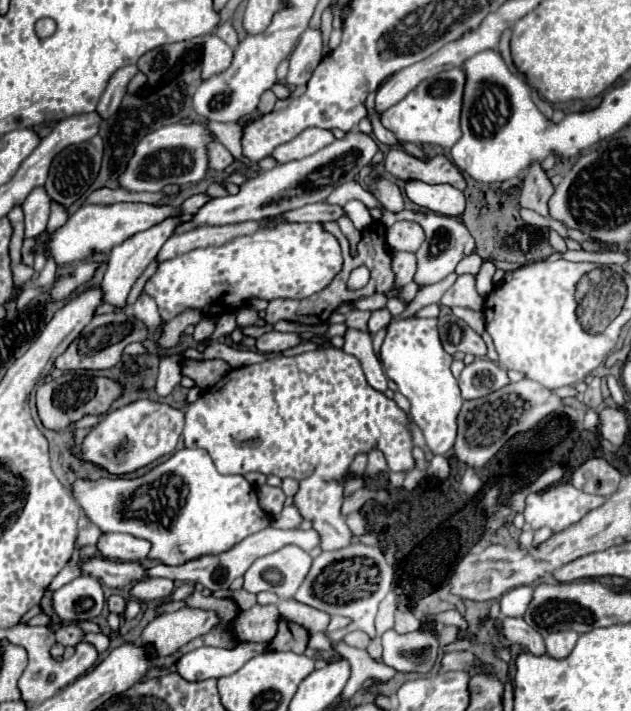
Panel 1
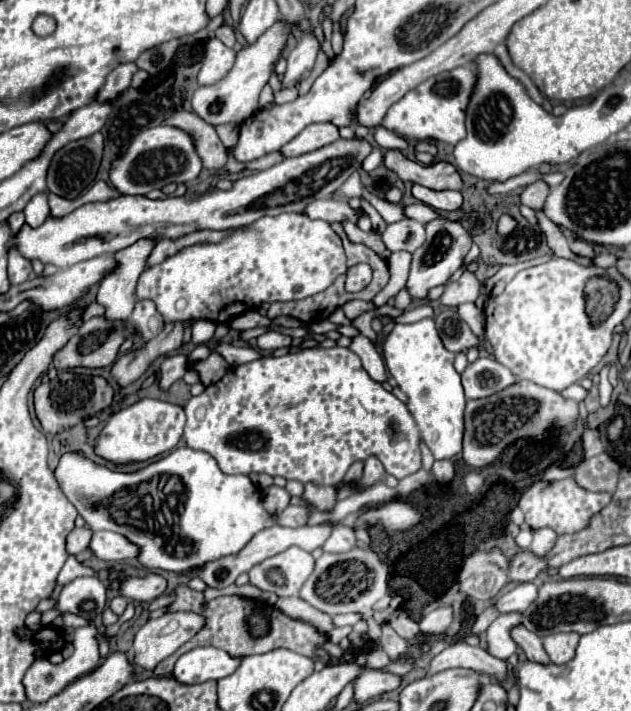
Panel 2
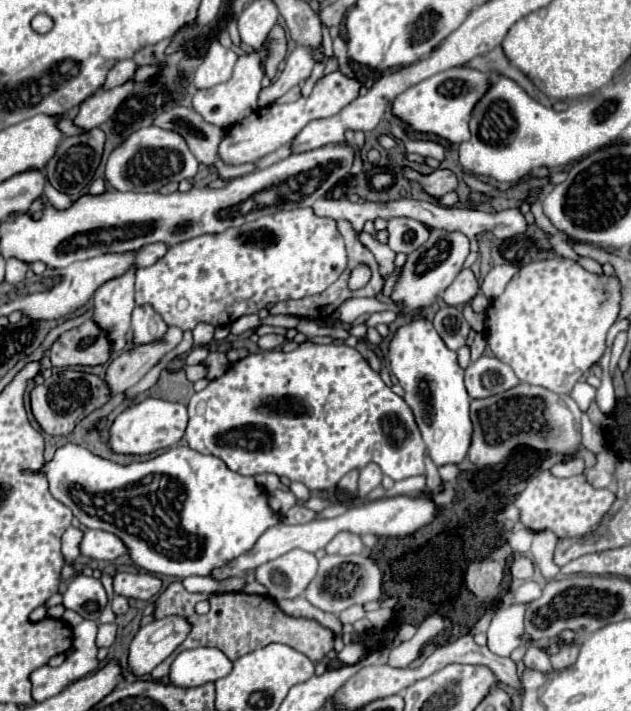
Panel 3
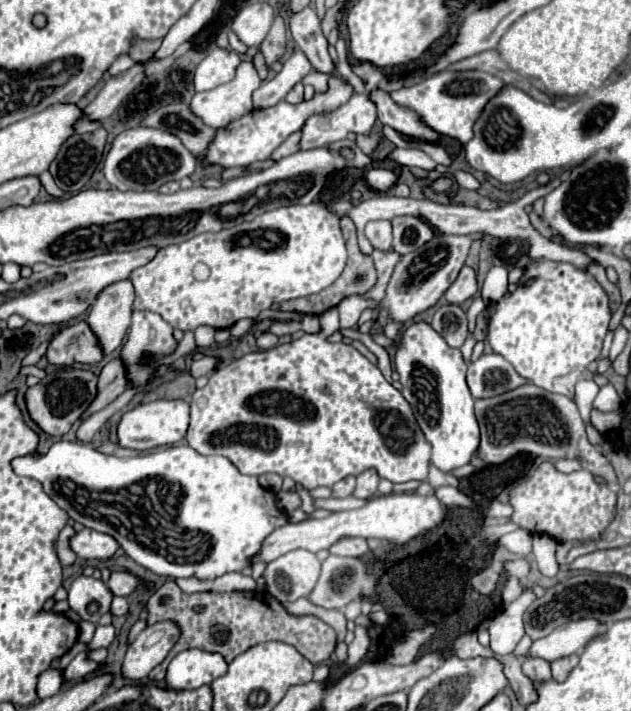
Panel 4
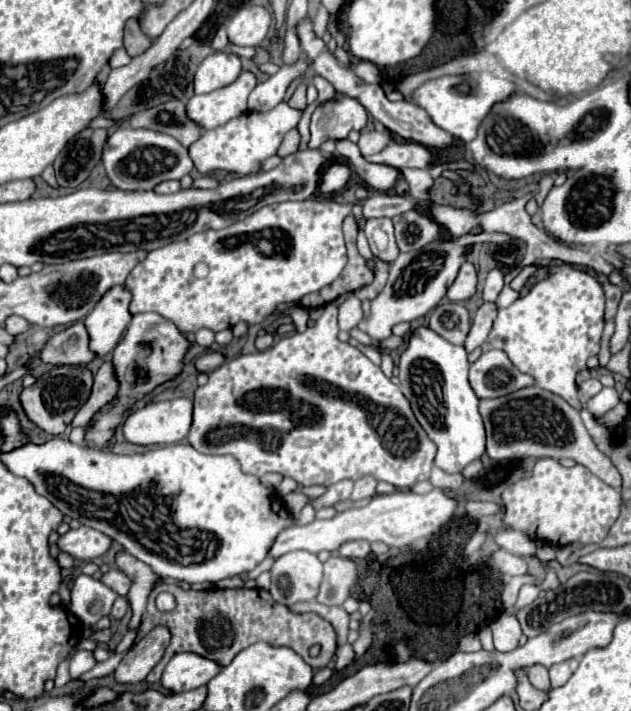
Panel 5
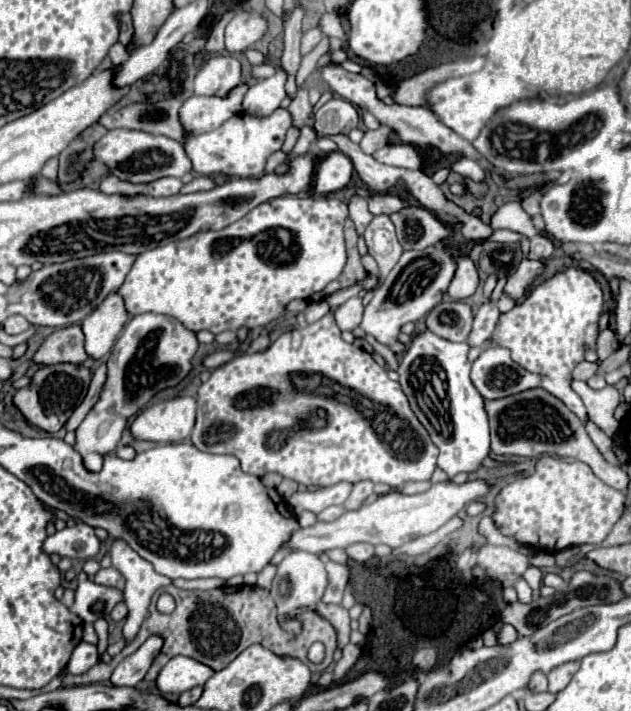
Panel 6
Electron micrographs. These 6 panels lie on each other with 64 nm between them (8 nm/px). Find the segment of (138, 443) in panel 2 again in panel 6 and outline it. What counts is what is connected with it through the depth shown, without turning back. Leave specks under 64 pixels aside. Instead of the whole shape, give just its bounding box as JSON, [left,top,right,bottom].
[130,396,196,442]

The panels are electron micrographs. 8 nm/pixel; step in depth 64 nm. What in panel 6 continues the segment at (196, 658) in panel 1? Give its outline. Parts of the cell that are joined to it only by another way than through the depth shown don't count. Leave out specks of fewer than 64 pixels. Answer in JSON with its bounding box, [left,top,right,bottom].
[156,656,214,694]

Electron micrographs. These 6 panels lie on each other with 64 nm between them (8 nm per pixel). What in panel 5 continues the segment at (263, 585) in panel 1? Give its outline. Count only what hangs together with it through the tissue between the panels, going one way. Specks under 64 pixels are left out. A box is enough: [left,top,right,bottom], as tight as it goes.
[270,550,322,606]

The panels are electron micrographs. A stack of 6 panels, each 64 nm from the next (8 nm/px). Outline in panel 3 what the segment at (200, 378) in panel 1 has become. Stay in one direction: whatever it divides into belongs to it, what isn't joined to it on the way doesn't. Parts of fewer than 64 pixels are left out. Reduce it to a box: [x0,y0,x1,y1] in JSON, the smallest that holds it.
[202,352,230,380]

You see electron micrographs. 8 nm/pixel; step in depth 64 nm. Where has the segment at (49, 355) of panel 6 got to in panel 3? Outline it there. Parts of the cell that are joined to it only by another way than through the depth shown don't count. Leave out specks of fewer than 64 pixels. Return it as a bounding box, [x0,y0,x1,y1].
[50,320,112,368]

